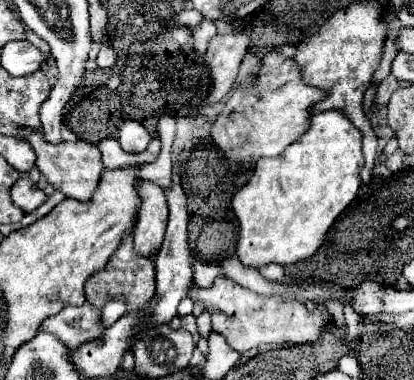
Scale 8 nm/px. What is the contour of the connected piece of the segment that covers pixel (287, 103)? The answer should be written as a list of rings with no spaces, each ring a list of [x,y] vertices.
[[[276,52],[260,60],[260,70],[240,82],[228,98],[224,110],[216,116],[210,138],[218,150],[234,164],[256,162],[258,158],[276,158],[308,128],[310,104],[322,100],[322,92],[298,80],[294,62],[282,60]]]

